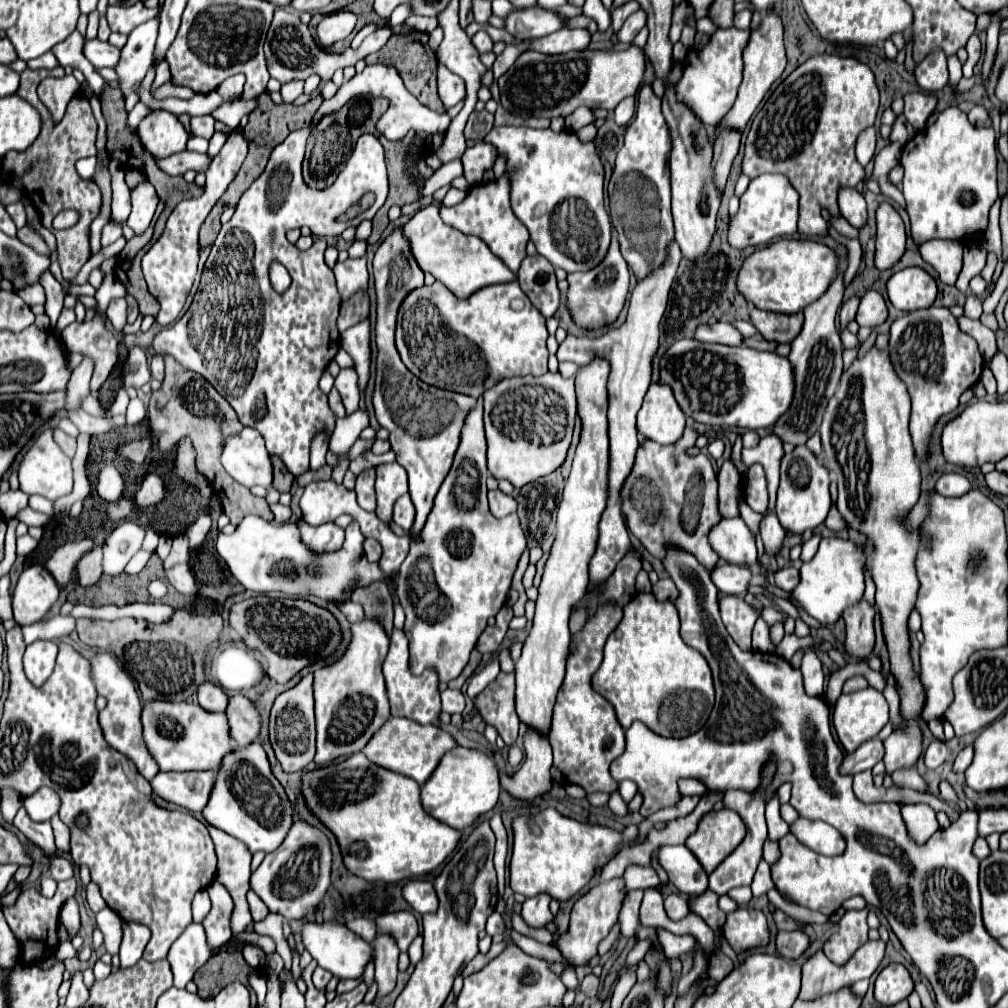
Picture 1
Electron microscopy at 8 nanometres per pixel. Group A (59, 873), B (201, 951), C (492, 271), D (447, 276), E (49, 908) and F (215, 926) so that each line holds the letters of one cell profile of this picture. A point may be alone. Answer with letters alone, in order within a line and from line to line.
A
B
C D
E
F

